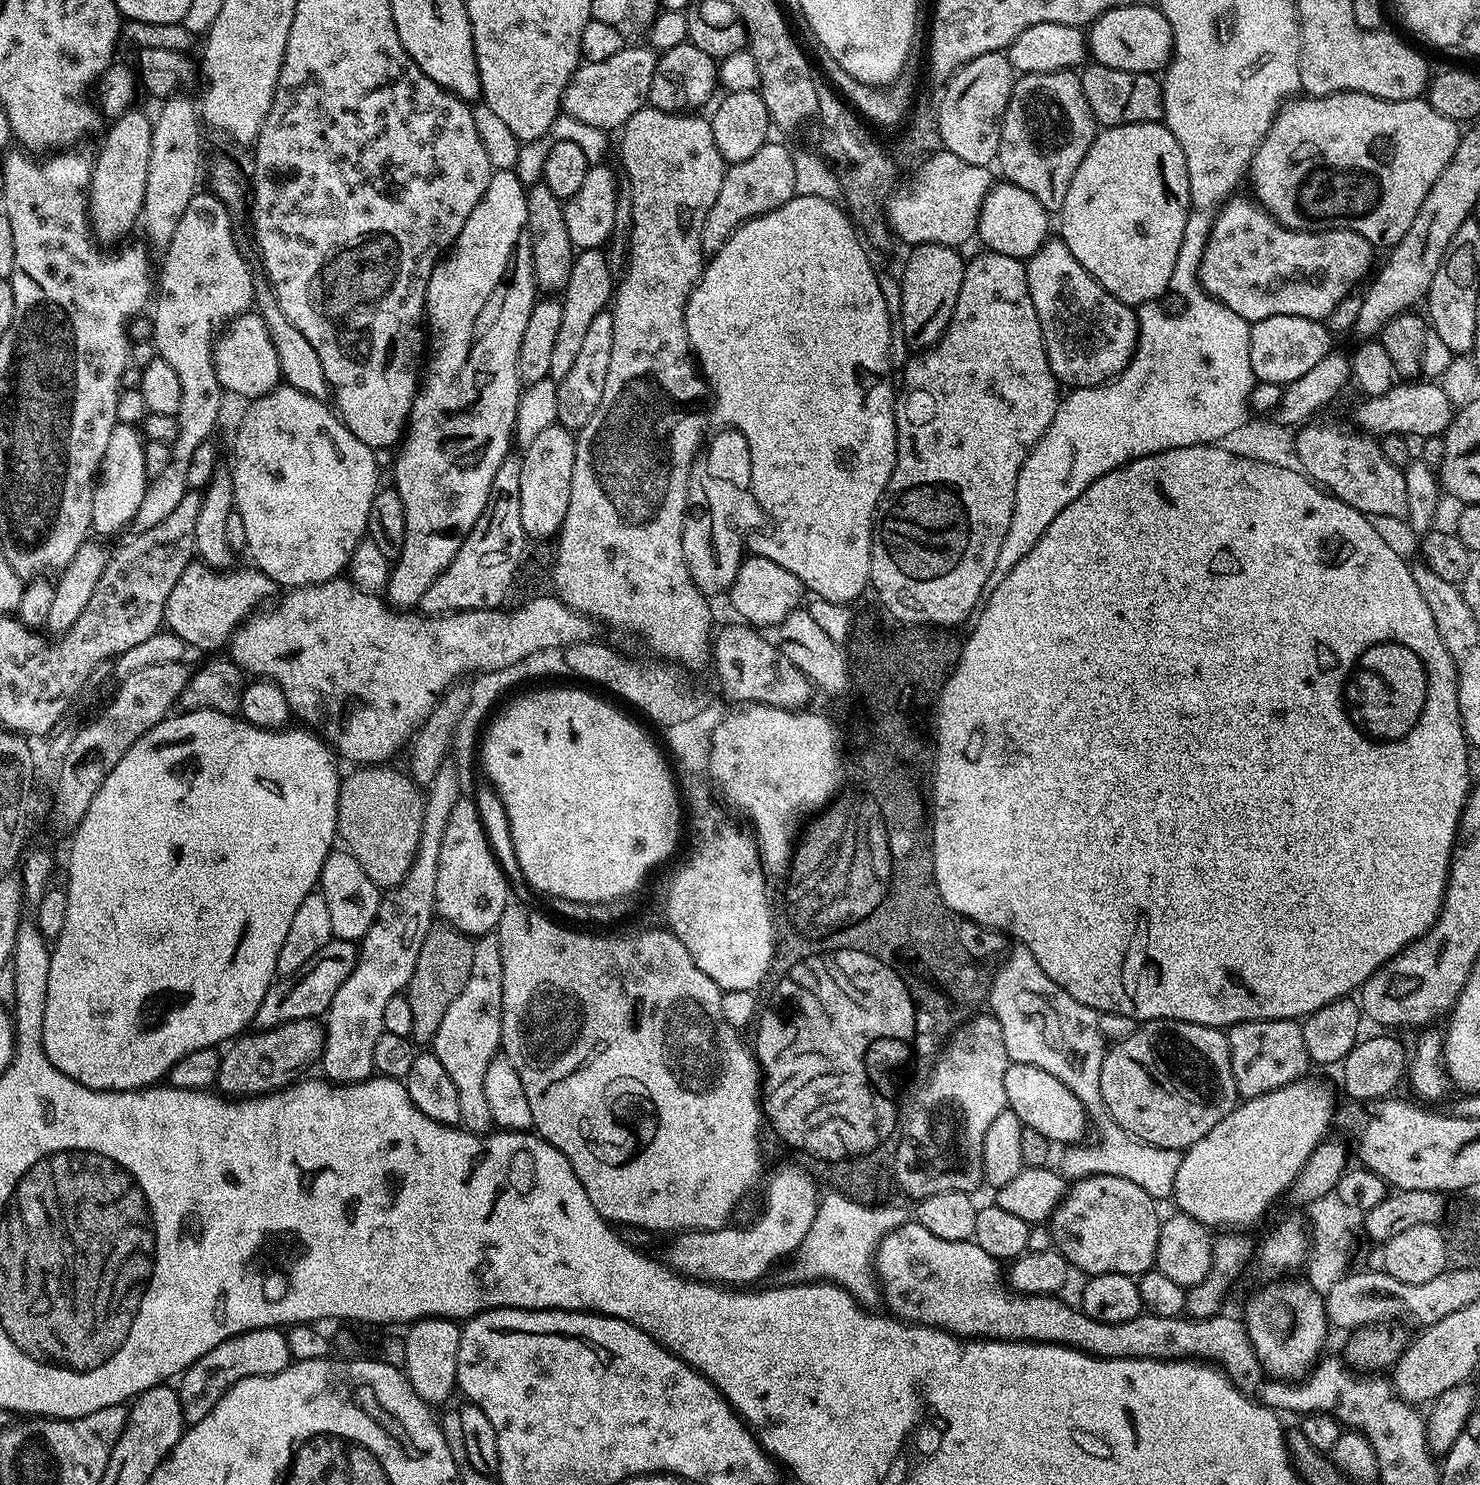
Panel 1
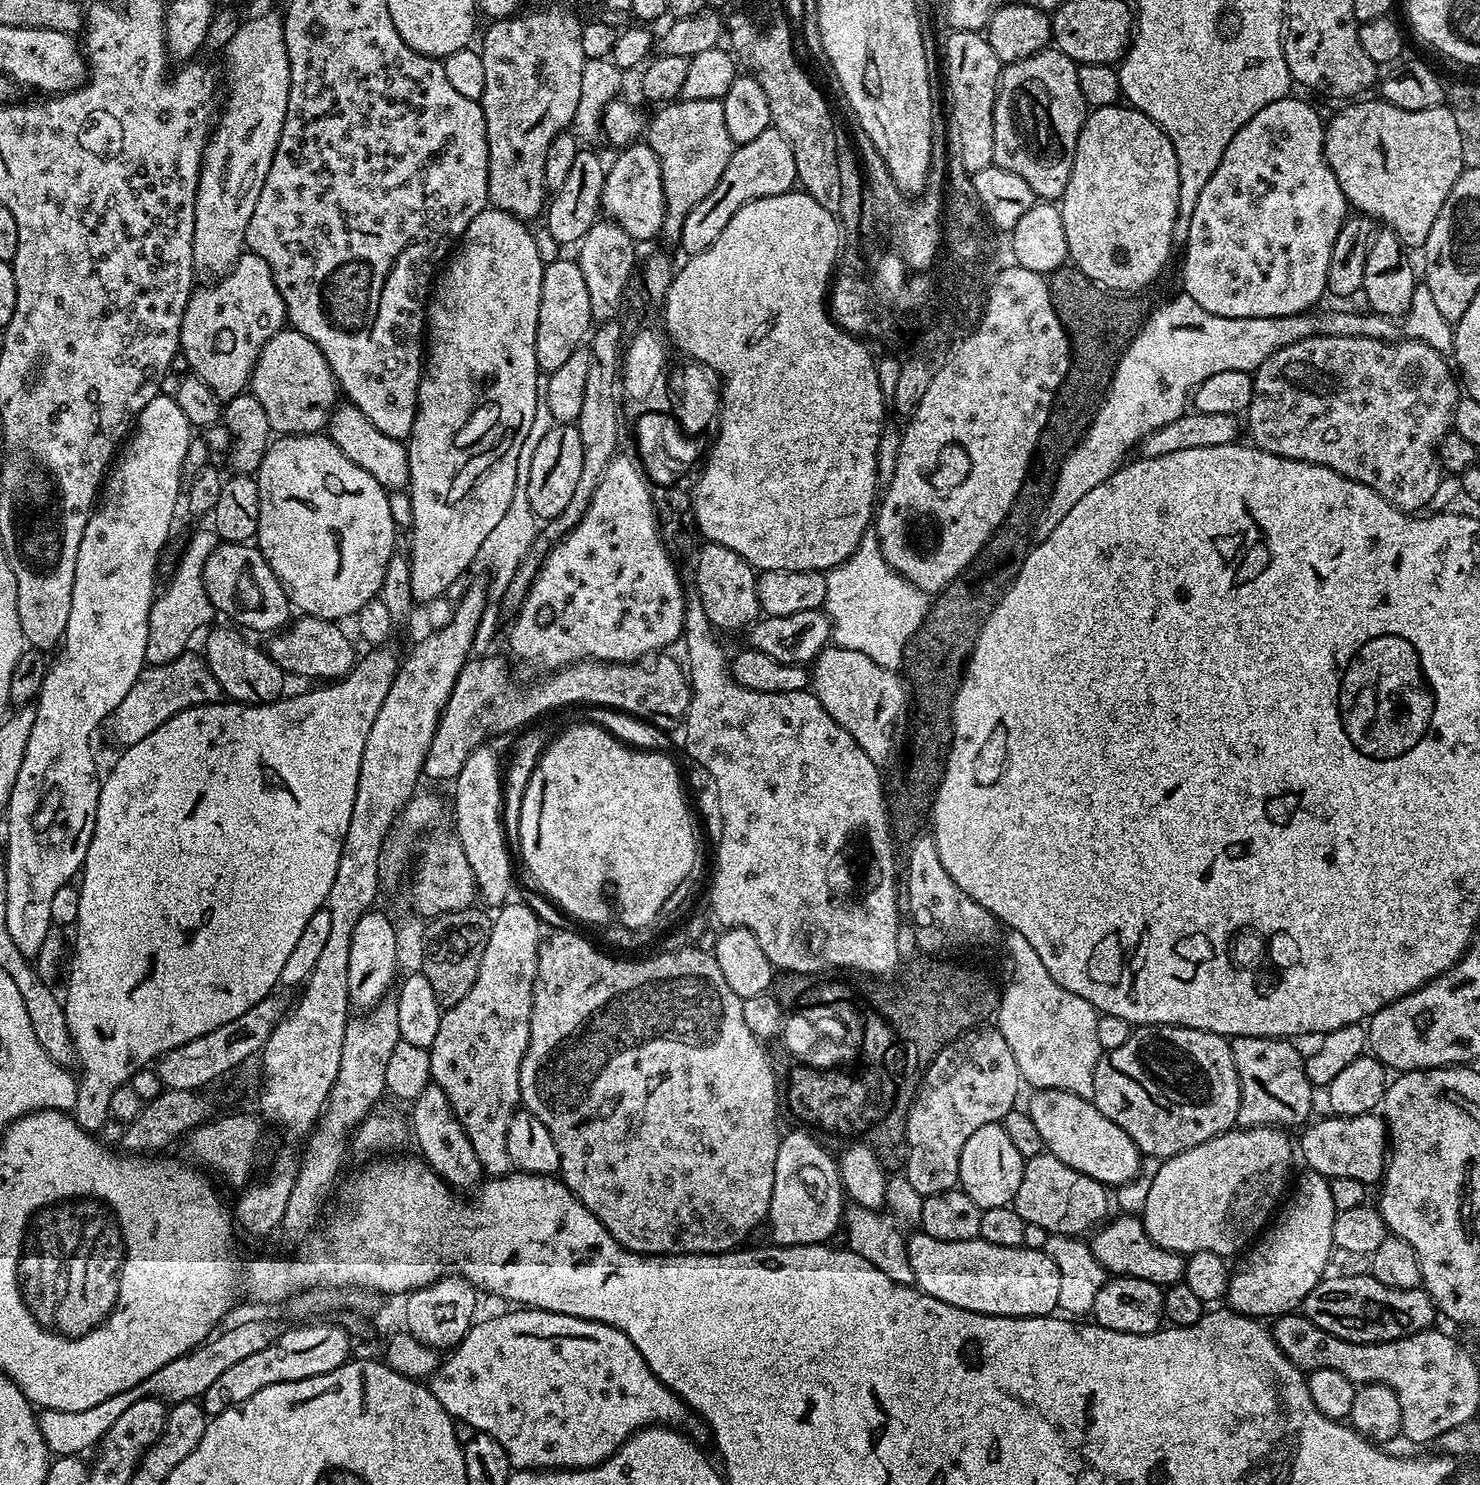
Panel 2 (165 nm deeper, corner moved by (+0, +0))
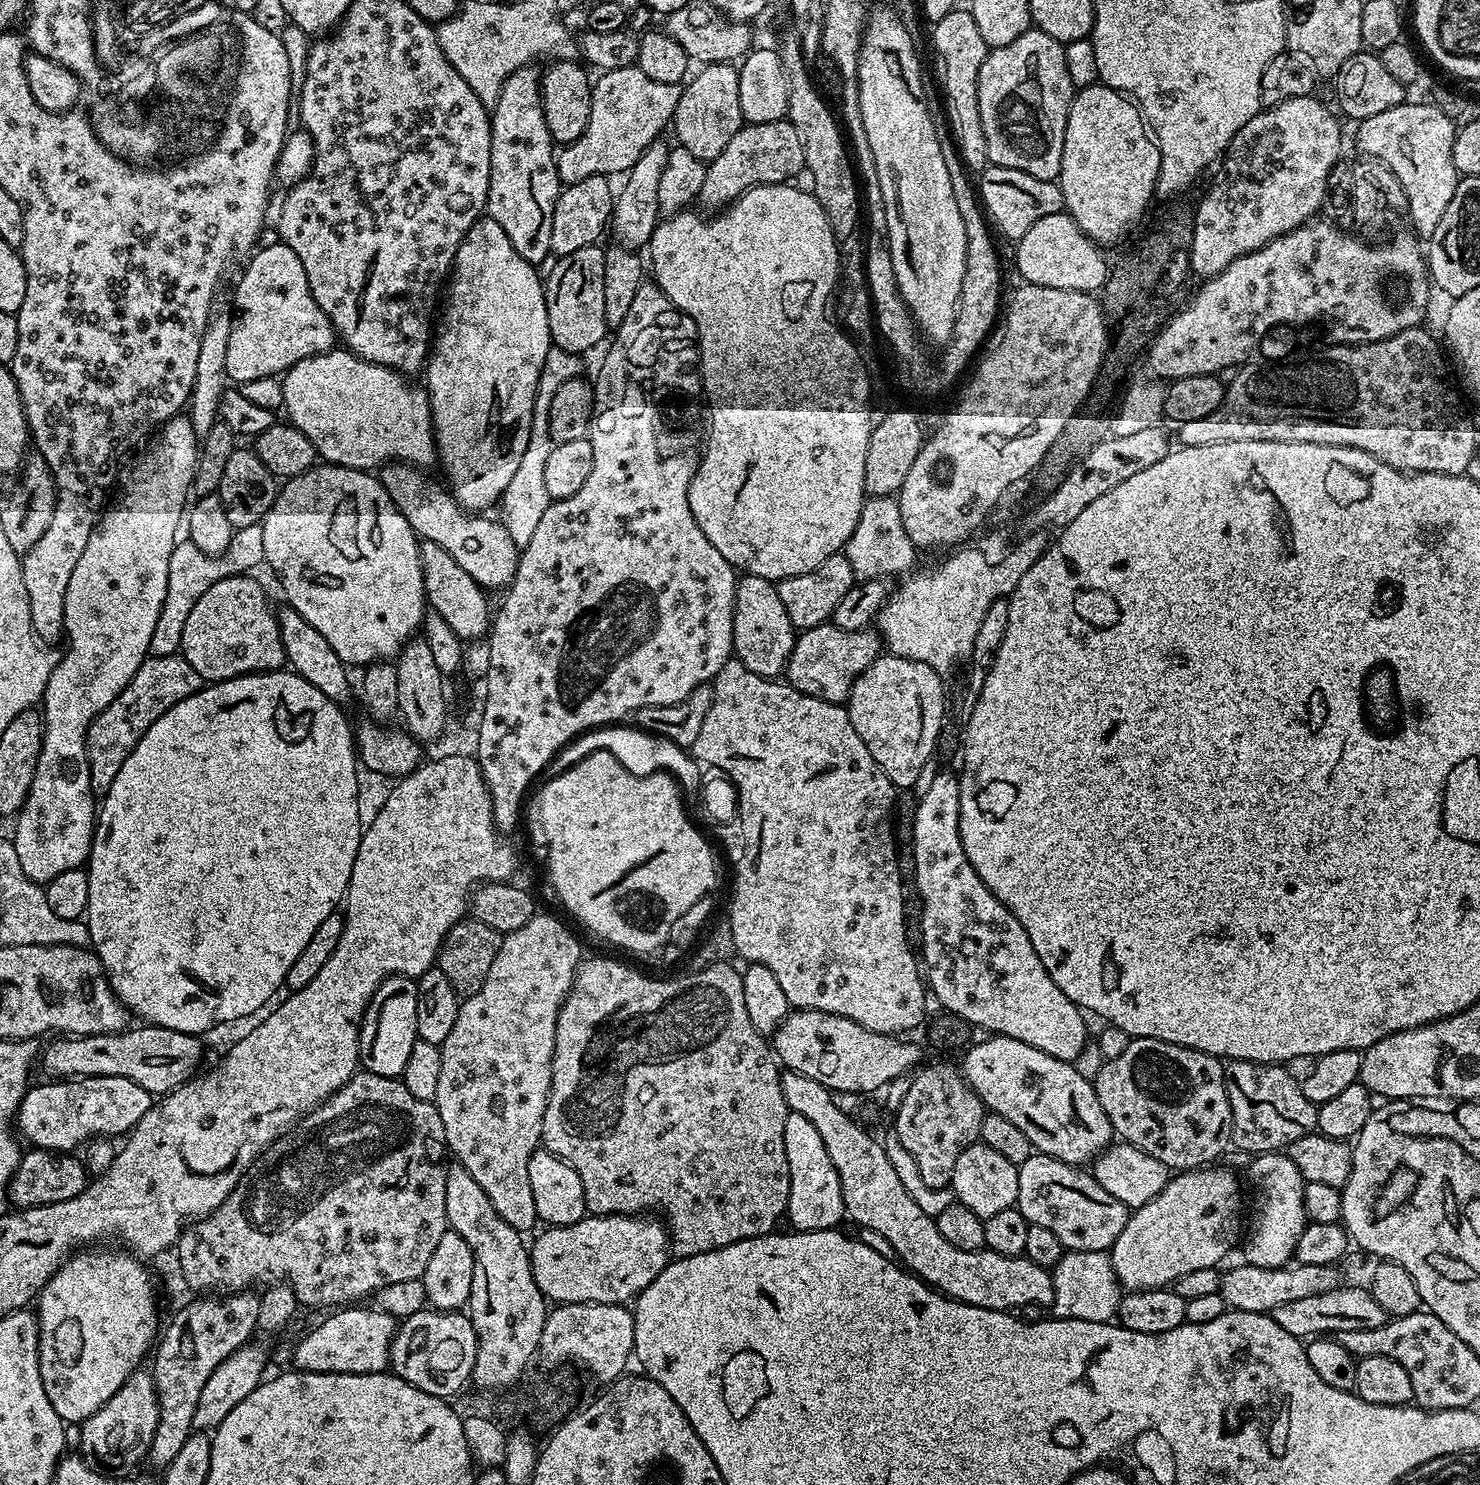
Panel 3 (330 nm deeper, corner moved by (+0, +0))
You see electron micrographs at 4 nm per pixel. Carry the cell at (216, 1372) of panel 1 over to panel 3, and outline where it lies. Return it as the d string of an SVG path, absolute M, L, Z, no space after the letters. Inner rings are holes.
M344 1306L333 1311L317 1328L312 1328L296 1344L292 1360L302 1372L341 1372L342 1374L370 1374L389 1367L391 1342L395 1338L397 1317L375 1306Z

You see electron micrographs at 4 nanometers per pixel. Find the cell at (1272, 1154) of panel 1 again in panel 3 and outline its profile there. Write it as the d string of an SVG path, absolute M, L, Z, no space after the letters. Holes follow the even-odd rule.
M1220 1166L1194 1168L1173 1175L1166 1187L1153 1200L1146 1202L1129 1215L1122 1234L1118 1234L1110 1249L1116 1277L1120 1279L1125 1289L1168 1288L1175 1285L1178 1278L1194 1270L1216 1268L1219 1260L1235 1244L1237 1247L1242 1236L1240 1184L1230 1169L1216 1167Z

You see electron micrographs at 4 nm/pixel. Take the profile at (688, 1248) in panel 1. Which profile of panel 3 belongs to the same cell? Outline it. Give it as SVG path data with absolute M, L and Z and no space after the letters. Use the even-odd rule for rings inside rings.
M789 1112L786 1118L786 1158L790 1166L790 1198L788 1199L788 1211L786 1220L791 1227L798 1232L817 1232L827 1228L835 1229L840 1219L845 1219L844 1199L842 1198L842 1186L838 1178L838 1170L834 1162L830 1162L830 1154L826 1154L826 1145L818 1134L818 1126L810 1122L797 1112Z

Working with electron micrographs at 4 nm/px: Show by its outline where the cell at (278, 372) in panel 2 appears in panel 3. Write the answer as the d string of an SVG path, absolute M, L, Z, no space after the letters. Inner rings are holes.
M343 346L330 352L302 358L282 376L283 411L288 411L287 423L293 424L316 447L321 461L343 468L376 470L387 462L399 462L413 466L437 463L436 433L432 427L432 411L428 393L419 383L407 384L407 379L381 364L363 360Z

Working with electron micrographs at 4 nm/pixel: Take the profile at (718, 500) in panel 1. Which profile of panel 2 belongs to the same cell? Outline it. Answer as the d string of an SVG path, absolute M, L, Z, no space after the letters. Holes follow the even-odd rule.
M711 542L705 543L703 546L705 548L700 552L700 561L696 564L694 590L702 598L702 610L706 610L706 618L716 630L721 630L720 628L747 629L761 615L758 590L756 589L757 569L746 563L741 556L734 554L734 550L730 550L726 546Z

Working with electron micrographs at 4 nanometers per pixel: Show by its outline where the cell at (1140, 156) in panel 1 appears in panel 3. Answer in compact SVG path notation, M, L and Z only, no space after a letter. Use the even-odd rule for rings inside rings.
M1097 82L1073 95L1066 118L1066 138L1062 146L1058 183L1064 199L1064 211L1092 239L1092 243L1101 246L1112 244L1143 218L1148 203L1156 196L1159 169L1160 151L1155 139L1140 115L1140 109L1123 92L1115 92L1113 88Z

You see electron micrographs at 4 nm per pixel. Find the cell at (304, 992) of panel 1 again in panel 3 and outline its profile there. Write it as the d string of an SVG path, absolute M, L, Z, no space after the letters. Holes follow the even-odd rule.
M155 1026L129 1027L123 1032L104 1032L100 1036L72 1036L71 1038L56 1038L48 1049L43 1049L44 1068L52 1078L83 1078L85 1076L117 1076L130 1078L130 1082L138 1082L142 1090L153 1094L173 1092L181 1084L188 1083L197 1075L196 1067L204 1056L204 1048L200 1036L191 1036L185 1032L175 1032L169 1028Z

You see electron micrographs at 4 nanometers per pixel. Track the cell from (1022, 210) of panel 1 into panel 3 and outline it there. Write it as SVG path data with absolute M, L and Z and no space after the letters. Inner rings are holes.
M1067 212L1058 214L1046 214L1046 218L1038 218L1030 230L1015 245L1016 248L1016 268L1024 275L1023 279L1030 284L1038 286L1050 286L1058 290L1078 290L1079 292L1095 293L1103 289L1108 280L1110 271L1109 261L1104 261L1101 245L1092 243L1092 239L1075 224Z

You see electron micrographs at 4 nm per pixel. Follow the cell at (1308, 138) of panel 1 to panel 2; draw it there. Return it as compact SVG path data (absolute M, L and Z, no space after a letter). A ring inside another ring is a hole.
M1383 98L1375 99L1349 103L1345 112L1327 121L1324 157L1328 159L1334 178L1338 178L1338 186L1342 186L1342 194L1357 213L1370 216L1379 223L1381 220L1384 223L1381 225L1393 232L1405 249L1420 250L1426 238L1430 238L1430 226L1434 226L1434 218L1438 218L1442 202L1450 198L1454 182L1458 182L1464 173L1462 134L1455 121L1455 111L1448 106L1430 110L1402 110L1387 104Z

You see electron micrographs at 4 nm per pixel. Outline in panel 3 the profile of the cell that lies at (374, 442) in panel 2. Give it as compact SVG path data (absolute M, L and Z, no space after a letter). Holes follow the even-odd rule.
M388 462L379 469L378 479L421 541L429 540L442 546L481 588L507 589L520 565L521 549L516 547L514 538L510 538L506 526L499 519L492 517L491 520L488 514L469 512L457 503L439 479L428 481L420 472L423 471L419 467L410 464Z

